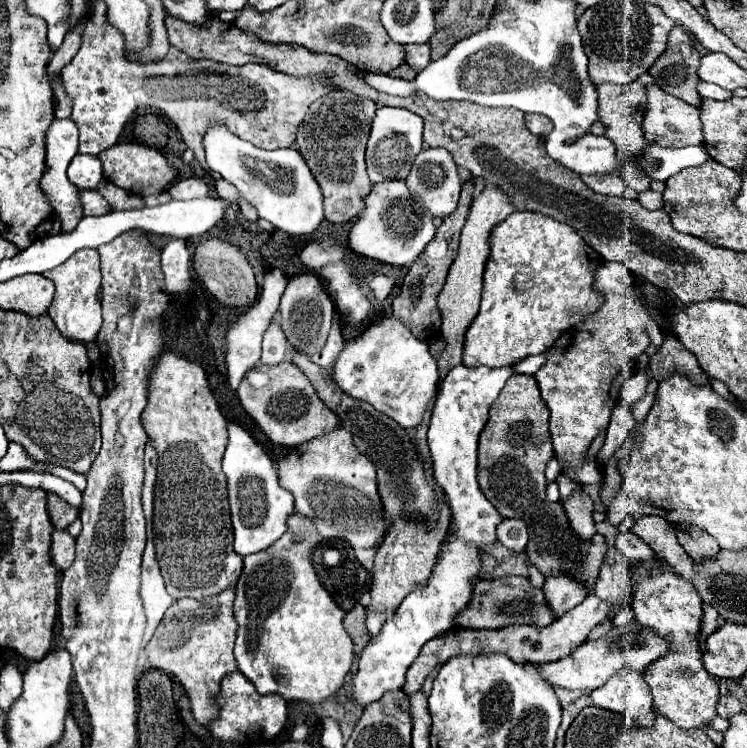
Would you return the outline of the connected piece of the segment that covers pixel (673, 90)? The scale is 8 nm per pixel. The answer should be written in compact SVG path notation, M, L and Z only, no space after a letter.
M675 26L669 32L667 50L649 68L649 76L667 92L693 106L699 106L701 96L697 94L697 66L699 52L693 48L689 34Z

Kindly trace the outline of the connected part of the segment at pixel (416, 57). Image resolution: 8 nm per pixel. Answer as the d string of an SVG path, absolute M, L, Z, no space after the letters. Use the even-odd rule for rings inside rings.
M407 44L405 50L407 50L407 60L405 62L409 66L413 66L417 70L423 70L427 66L429 50L431 50L429 44Z

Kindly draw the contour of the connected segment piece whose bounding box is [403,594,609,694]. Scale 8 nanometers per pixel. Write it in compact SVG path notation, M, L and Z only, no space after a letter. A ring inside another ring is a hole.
M595 594L587 596L579 606L575 606L573 610L569 610L567 614L563 614L561 618L557 618L553 624L545 626L545 628L537 628L537 626L507 626L503 630L467 630L467 628L451 628L451 632L435 636L433 640L429 640L419 656L415 658L415 662L409 666L409 672L405 676L405 694L415 694L421 690L425 678L429 676L431 670L435 670L437 666L443 666L447 660L455 658L455 656L477 656L477 654L489 654L489 652L501 652L505 656L509 656L513 662L517 664L543 664L543 662L557 662L565 656L569 656L575 648L579 648L589 632L601 624L607 618L609 612L609 604L599 600Z

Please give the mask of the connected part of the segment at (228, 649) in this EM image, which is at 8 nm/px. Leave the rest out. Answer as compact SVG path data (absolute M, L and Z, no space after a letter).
M227 588L203 600L181 598L167 608L151 642L145 646L145 652L153 668L179 678L191 700L191 712L201 726L209 726L217 714L217 696L221 692L223 676L238 670L233 656L237 632L233 602L235 602L233 588Z

